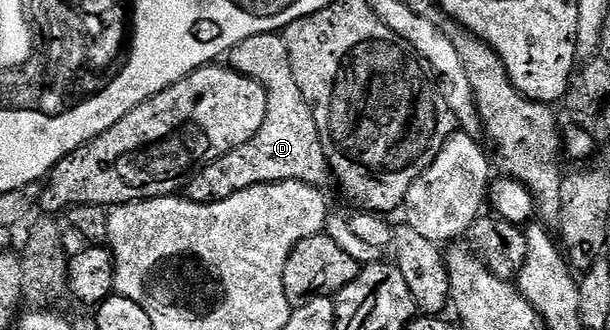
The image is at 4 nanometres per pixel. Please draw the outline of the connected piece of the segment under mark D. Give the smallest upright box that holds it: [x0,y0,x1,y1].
[188,33,331,202]

